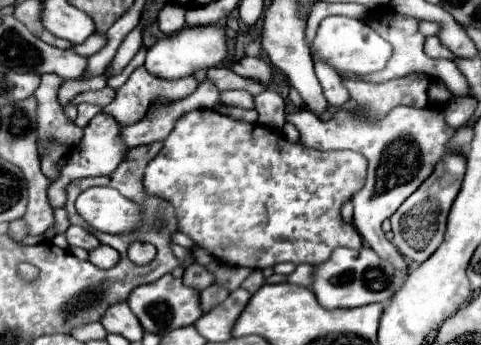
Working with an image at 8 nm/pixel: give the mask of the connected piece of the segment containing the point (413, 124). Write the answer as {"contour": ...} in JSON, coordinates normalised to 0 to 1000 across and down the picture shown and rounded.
{"contour":[[[830,307],[805,330],[796,354],[767,354],[734,342],[734,330],[705,313],[705,325],[688,348],[663,348],[638,319],[617,319],[609,330],[597,330],[597,354],[613,359],[622,377],[626,412],[638,429],[655,435],[738,435],[751,441],[767,464],[763,487],[763,528],[759,539],[734,568],[738,597],[738,632],[734,649],[755,684],[755,696],[788,730],[788,742],[813,754],[813,765],[830,765],[830,777],[846,777],[838,742],[825,730],[825,719],[800,696],[792,643],[805,638],[834,591],[846,580],[904,493],[904,475],[925,446],[958,446],[950,435],[938,435],[929,417],[938,394],[946,388],[946,371],[938,371],[925,354],[925,330],[917,307],[884,307],[884,313],[854,313],[854,307]]]}

